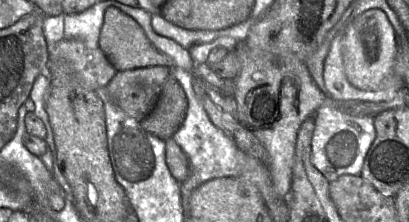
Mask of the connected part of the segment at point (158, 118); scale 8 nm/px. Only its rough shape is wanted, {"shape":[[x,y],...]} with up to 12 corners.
{"shape":[[169,74],[153,109],[139,121],[166,141],[180,128],[185,92]]}

